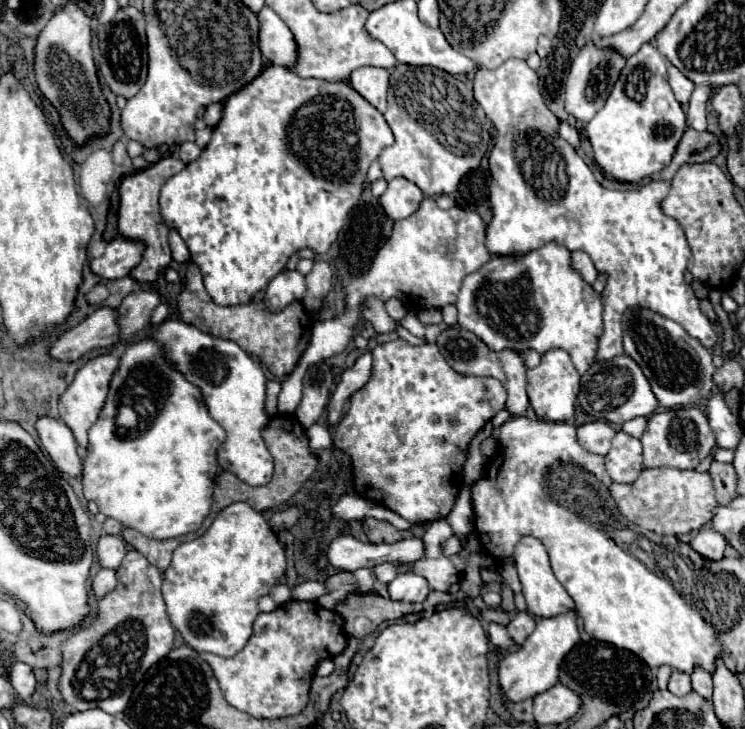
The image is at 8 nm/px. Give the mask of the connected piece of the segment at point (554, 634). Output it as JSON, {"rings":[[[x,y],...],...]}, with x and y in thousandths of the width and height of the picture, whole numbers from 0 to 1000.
{"rings":[[[761,840],[745,848],[723,848],[715,870],[702,881],[702,886],[681,897],[670,908],[670,941],[683,963],[702,963],[726,949],[734,949],[750,938],[750,914],[766,889],[777,881],[777,867],[772,859],[772,840]]]}

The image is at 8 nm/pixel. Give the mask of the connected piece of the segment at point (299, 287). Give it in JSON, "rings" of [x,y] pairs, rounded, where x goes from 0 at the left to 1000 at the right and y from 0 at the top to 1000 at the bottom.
{"rings":[[[380,370],[369,379],[356,398],[356,417],[361,425],[380,425],[391,414],[407,414],[412,406],[409,379],[399,370]]]}

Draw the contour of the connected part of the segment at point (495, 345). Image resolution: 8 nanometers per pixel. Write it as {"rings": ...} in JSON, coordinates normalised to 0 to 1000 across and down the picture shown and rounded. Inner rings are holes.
{"rings":[[[748,332],[699,351],[659,351],[654,362],[624,379],[611,417],[616,425],[616,447],[638,455],[662,480],[686,477],[707,483],[715,477],[732,486],[734,480],[753,477],[764,483],[777,513],[801,494],[804,464],[809,458],[809,409],[777,379],[777,373],[772,373],[772,368],[766,368],[766,346]]]}

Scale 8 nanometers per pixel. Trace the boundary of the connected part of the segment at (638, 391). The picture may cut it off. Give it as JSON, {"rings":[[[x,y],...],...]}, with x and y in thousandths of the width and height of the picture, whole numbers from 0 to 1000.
{"rings":[[[839,486],[809,497],[804,508],[801,508],[801,499],[796,499],[780,516],[780,538],[777,538],[774,549],[788,568],[807,573],[807,576],[815,576],[815,579],[823,579],[823,582],[836,582],[836,579],[855,573],[855,571],[868,573],[885,557],[860,505],[855,502],[855,497],[850,491],[844,491]]]}

